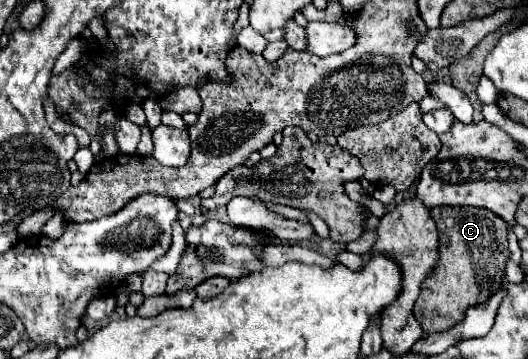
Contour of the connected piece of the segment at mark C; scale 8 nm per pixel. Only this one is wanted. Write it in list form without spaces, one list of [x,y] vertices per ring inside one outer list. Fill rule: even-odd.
[[[432,207],[432,215],[440,233],[440,263],[434,267],[432,275],[420,287],[420,297],[414,305],[416,321],[428,335],[450,331],[450,327],[454,327],[456,323],[460,323],[460,319],[464,319],[464,311],[468,307],[486,303],[502,287],[506,277],[504,273],[506,261],[510,259],[508,251],[510,225],[498,219],[496,213],[480,207]]]

